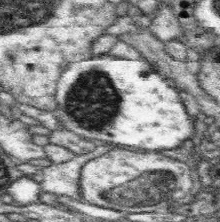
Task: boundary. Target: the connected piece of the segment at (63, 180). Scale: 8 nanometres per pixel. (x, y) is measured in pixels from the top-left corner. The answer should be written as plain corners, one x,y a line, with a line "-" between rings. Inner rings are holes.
97,143
97,146
91,152
74,156
70,161
54,164
43,171
43,180
41,182
41,191
52,193
54,196
63,195
76,201
83,201
81,196
80,176
82,166
89,160
98,157
98,155
108,152
113,145
103,145

